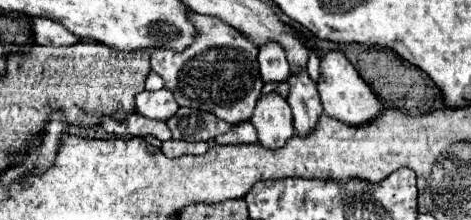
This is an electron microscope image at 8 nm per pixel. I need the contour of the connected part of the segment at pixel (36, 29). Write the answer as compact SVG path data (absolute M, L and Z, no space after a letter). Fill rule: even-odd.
M30 17L30 35L32 41L36 41L38 45L74 45L74 41L80 41L80 37L76 37L74 33L70 33L68 29L64 29L62 25L50 21L50 19L34 19Z

